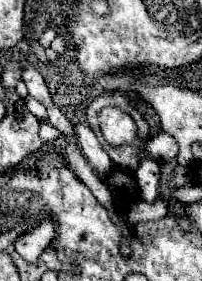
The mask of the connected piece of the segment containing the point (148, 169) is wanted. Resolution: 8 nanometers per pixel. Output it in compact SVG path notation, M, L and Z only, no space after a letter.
M142 159L136 171L136 183L140 185L142 201L156 201L158 179L160 179L160 165L154 163L152 159Z

